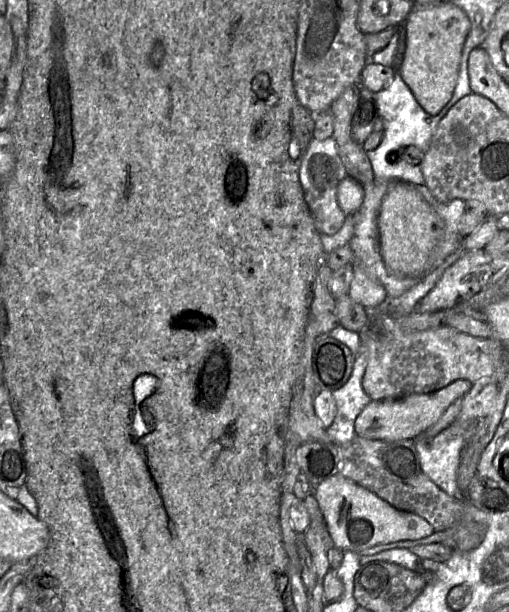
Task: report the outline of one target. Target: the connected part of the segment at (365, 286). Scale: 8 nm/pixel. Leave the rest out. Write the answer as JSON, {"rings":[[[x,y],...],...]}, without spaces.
{"rings":[[[352,264],[352,268],[353,279],[348,291],[349,297],[366,310],[378,308],[387,298],[384,287],[366,274],[363,265]]]}

